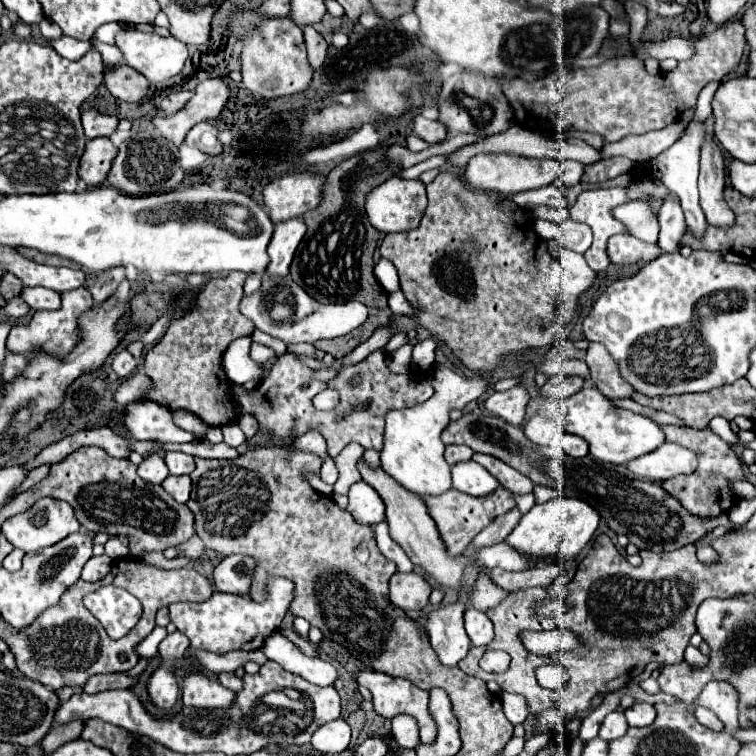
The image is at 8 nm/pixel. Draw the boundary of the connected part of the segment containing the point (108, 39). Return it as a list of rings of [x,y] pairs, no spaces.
[[[107,23],[107,25],[101,25],[101,27],[95,31],[92,39],[113,45],[113,43],[115,43],[115,35],[117,35],[119,31],[123,31],[123,27],[121,27],[119,23]]]

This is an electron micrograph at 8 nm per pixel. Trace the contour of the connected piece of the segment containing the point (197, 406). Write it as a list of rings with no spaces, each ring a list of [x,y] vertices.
[[[231,271],[227,277],[211,279],[199,291],[199,299],[193,311],[173,321],[165,337],[149,349],[145,355],[145,371],[155,383],[147,395],[149,401],[155,401],[171,411],[187,409],[213,427],[221,427],[235,417],[235,407],[225,395],[225,385],[229,381],[223,375],[221,357],[231,341],[243,335],[251,335],[255,329],[253,321],[239,313],[245,279],[247,273],[239,271]]]

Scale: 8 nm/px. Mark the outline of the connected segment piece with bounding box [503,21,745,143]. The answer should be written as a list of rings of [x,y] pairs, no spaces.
[[[733,21],[697,39],[695,55],[681,61],[671,73],[649,75],[641,59],[613,57],[597,67],[577,68],[563,75],[555,70],[531,83],[523,79],[503,81],[503,93],[517,119],[521,119],[521,109],[529,109],[535,117],[537,113],[549,111],[555,115],[555,121],[561,127],[597,133],[605,143],[615,143],[629,135],[643,135],[653,129],[663,129],[679,113],[693,109],[699,91],[709,81],[723,81],[723,77],[737,71],[743,49],[745,29],[741,21]]]

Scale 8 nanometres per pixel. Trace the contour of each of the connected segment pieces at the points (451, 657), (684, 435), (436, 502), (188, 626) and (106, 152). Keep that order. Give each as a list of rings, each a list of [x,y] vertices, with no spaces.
[[[461,595],[455,605],[437,609],[429,615],[425,631],[429,635],[431,647],[435,649],[439,661],[447,667],[457,665],[469,651],[469,637],[463,627],[463,611],[465,611],[465,597]]]
[[[661,425],[663,433],[665,433],[665,441],[669,443],[677,443],[683,445],[691,451],[703,453],[703,465],[697,467],[697,471],[693,475],[683,475],[677,479],[669,479],[663,481],[661,487],[675,497],[689,513],[697,515],[697,517],[719,517],[719,515],[727,515],[731,511],[731,507],[737,503],[735,499],[735,481],[745,479],[745,471],[743,471],[743,461],[741,457],[733,451],[733,447],[723,441],[717,433],[713,433],[711,429],[691,429],[691,427],[677,427],[677,425]]]
[[[497,487],[491,495],[483,495],[483,497],[473,497],[473,495],[465,495],[465,493],[457,491],[457,489],[449,489],[443,495],[425,497],[423,501],[427,503],[431,517],[435,517],[441,539],[445,541],[451,555],[463,553],[467,549],[467,545],[473,541],[473,537],[477,533],[481,533],[497,515],[503,515],[509,509],[515,507],[513,493],[507,491],[507,489],[501,489],[501,487]]]
[[[271,577],[267,583],[267,591],[269,595],[263,603],[229,593],[213,593],[211,599],[203,603],[171,603],[169,605],[171,621],[177,625],[177,631],[181,631],[189,639],[185,665],[189,669],[201,667],[199,659],[195,657],[195,651],[211,651],[217,655],[225,655],[229,651],[261,649],[263,639],[279,629],[281,619],[287,613],[287,605],[293,597],[293,583],[283,577]]]
[[[109,137],[91,139],[79,163],[79,177],[89,187],[99,187],[107,179],[115,153],[119,153],[119,149],[109,141]]]

